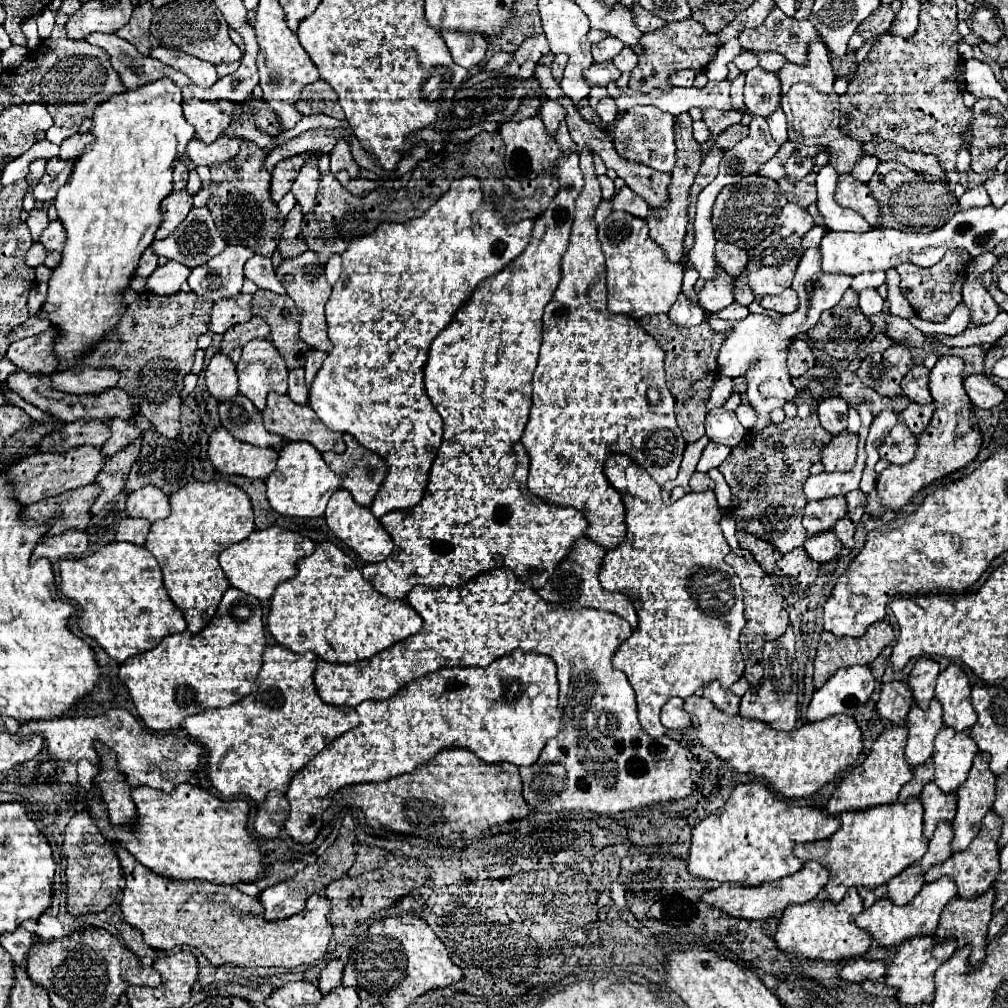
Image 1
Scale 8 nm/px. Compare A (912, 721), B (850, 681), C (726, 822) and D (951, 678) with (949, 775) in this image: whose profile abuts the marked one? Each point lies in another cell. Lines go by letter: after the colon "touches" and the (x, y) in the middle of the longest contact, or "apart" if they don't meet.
A: touches (934, 741)
B: apart
C: apart
D: touches (954, 729)

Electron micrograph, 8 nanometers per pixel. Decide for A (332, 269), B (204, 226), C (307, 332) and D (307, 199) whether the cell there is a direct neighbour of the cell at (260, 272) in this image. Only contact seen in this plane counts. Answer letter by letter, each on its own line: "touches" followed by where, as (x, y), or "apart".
A: apart
B: apart
C: touches (280, 282)
D: apart

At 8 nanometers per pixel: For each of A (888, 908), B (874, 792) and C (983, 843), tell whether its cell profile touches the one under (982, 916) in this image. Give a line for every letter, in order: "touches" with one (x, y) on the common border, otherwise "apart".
A: touches (941, 913)
B: apart
C: touches (976, 896)

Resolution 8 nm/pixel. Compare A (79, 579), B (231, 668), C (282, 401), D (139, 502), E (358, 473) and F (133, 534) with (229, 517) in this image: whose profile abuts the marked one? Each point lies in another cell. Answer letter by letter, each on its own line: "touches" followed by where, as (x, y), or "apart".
A: touches (165, 586)
B: touches (212, 618)
C: apart
D: touches (166, 516)
E: apart
F: touches (147, 534)

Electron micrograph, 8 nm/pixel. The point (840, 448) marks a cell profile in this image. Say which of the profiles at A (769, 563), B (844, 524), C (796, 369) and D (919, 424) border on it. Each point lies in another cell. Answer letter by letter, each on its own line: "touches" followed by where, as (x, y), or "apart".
A: apart
B: apart
C: apart
D: apart

